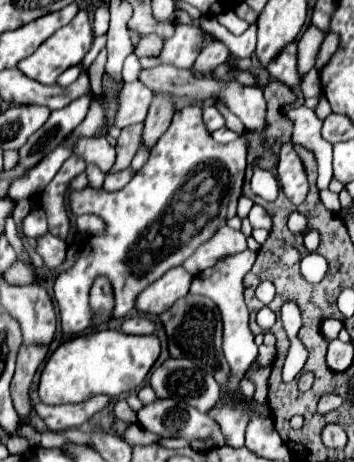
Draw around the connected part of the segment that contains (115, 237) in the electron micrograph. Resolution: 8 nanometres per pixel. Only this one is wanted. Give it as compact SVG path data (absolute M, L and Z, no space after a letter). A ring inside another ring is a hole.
M197 104L185 106L175 112L171 126L159 138L155 148L151 150L149 160L145 166L133 176L133 180L119 192L105 192L85 188L83 192L69 194L71 198L71 212L75 216L81 214L99 214L107 222L107 232L103 236L91 236L83 248L81 256L73 268L65 270L57 276L53 292L61 312L61 328L67 334L77 334L91 326L91 310L89 310L89 286L97 276L107 276L113 292L115 292L115 310L113 318L123 318L127 312L133 310L137 294L163 276L167 270L179 266L187 256L193 254L205 240L209 240L229 212L229 204L241 196L241 184L245 178L247 166L247 144L245 138L237 138L231 144L219 144L213 140L211 132L205 128L203 110Z

